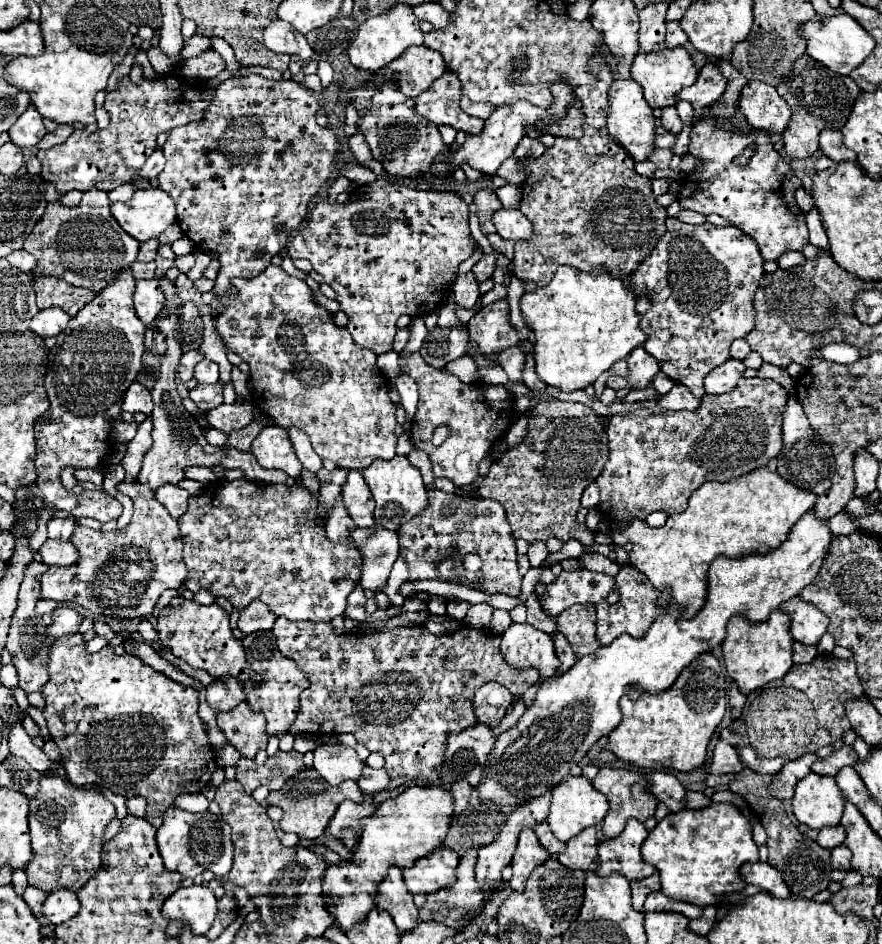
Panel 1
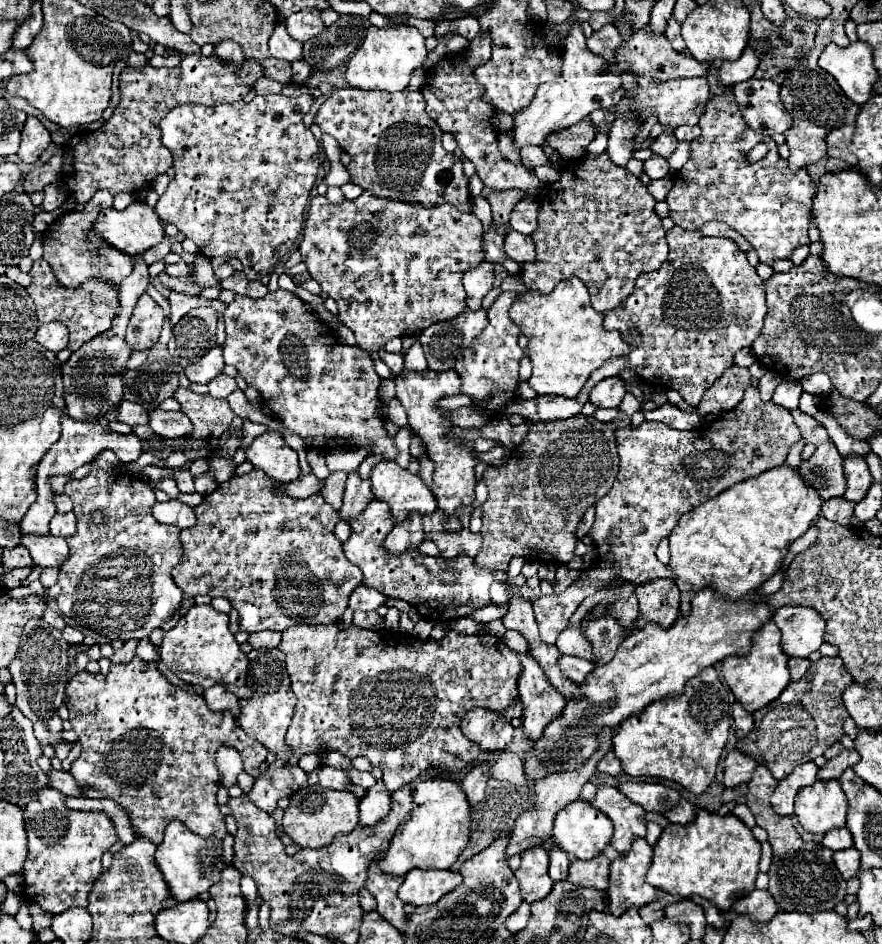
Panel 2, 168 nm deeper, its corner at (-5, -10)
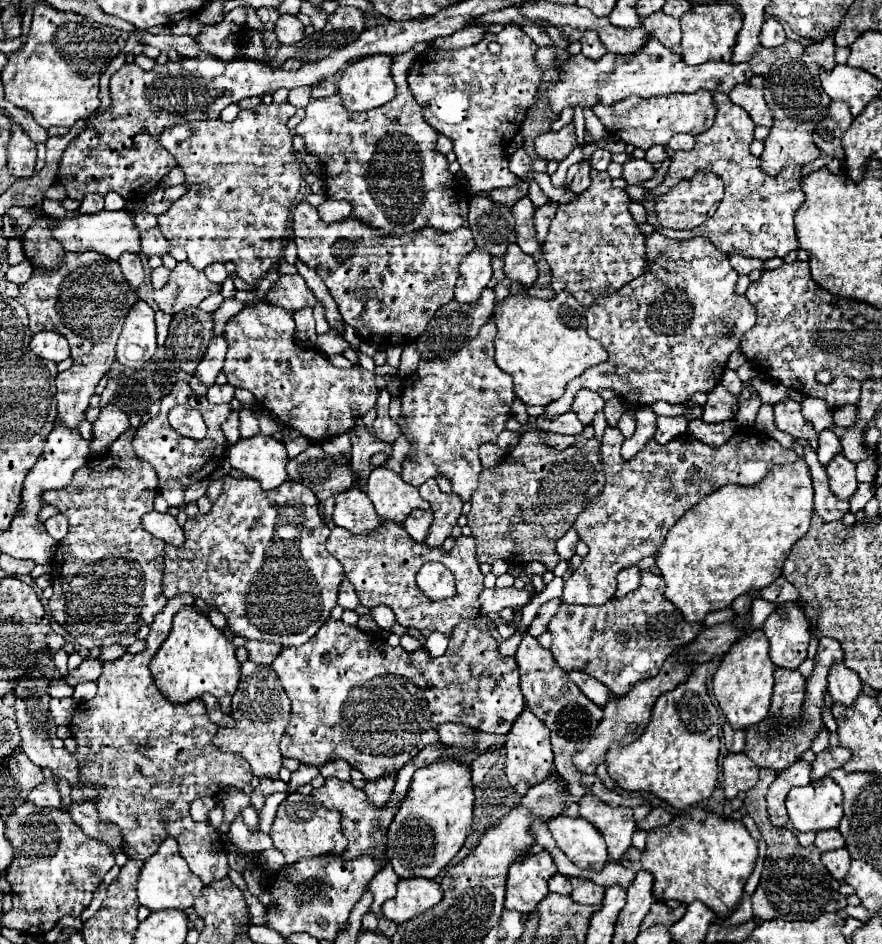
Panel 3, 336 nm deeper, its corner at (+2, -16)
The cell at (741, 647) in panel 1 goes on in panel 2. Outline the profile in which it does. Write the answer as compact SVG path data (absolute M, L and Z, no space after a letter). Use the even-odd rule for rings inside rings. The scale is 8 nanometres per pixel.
M767 622L759 632L755 632L751 652L743 656L727 656L723 660L721 674L723 680L729 684L729 688L733 690L735 698L743 704L743 708L755 712L773 702L775 698L779 698L779 694L791 682L787 660L789 656L781 648L781 630L773 622Z

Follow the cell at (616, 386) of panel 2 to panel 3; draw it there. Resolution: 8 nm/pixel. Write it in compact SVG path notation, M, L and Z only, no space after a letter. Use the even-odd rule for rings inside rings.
M578 390L574 404L572 404L572 410L576 412L576 416L582 424L590 424L594 412L602 410L602 408L604 408L604 400L592 390Z

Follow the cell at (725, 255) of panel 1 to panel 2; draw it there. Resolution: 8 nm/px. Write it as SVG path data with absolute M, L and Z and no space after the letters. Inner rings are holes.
M673 226L671 230L667 230L667 242L669 242L669 258L663 262L663 266L655 272L641 274L635 282L633 294L617 308L605 314L605 322L603 322L605 330L619 330L623 338L633 346L633 352L621 358L613 358L605 366L595 370L589 376L587 386L575 398L535 396L533 400L511 402L501 408L501 414L505 418L509 418L511 414L519 414L529 422L539 422L539 420L545 422L545 420L557 420L557 418L561 420L575 416L589 400L589 390L603 378L619 376L619 370L623 368L635 368L639 378L651 386L677 390L683 396L683 400L691 406L697 406L701 402L703 392L733 364L733 354L743 346L751 346L753 340L761 334L763 318L767 314L765 284L757 276L755 268L747 262L745 252L731 238L707 238L701 236L699 232L689 232L679 226ZM635 330L639 330L641 336L637 336Z

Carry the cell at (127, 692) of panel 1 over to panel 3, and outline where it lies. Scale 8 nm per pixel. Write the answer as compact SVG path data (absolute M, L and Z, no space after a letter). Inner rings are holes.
M180 594L168 600L168 604L154 616L154 622L150 624L150 634L146 638L146 650L140 654L124 654L122 658L114 662L106 662L100 678L98 678L98 692L94 700L80 706L70 722L70 732L76 738L78 750L78 762L82 770L82 778L98 788L100 800L96 802L98 814L102 820L110 820L116 824L126 842L126 856L148 860L158 850L158 844L166 840L166 836L172 836L180 846L180 856L188 862L190 870L208 886L216 880L222 880L228 876L228 860L224 856L224 848L220 842L218 832L208 824L196 824L188 822L192 836L186 838L186 820L190 818L190 804L192 800L200 796L216 796L228 786L248 786L252 772L248 768L248 762L238 754L224 754L212 744L212 736L216 734L216 724L208 720L204 704L196 698L186 704L172 704L166 700L160 690L154 686L152 674L148 670L148 664L156 650L160 648L162 640L168 638L168 632L172 628L174 614L184 608L194 606L194 596Z

